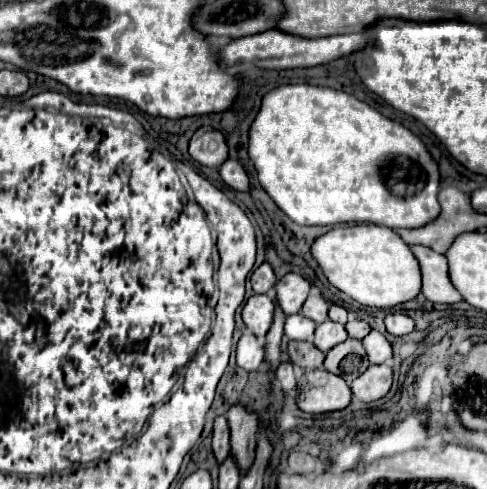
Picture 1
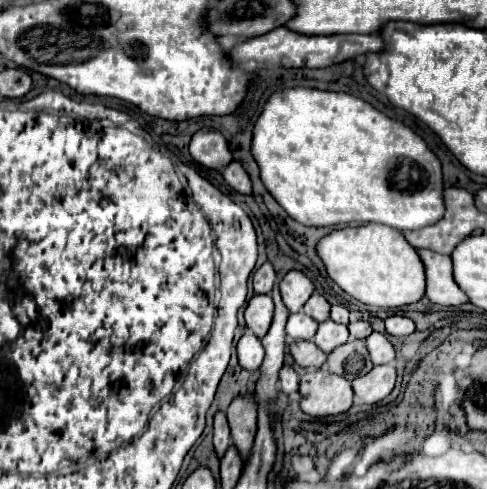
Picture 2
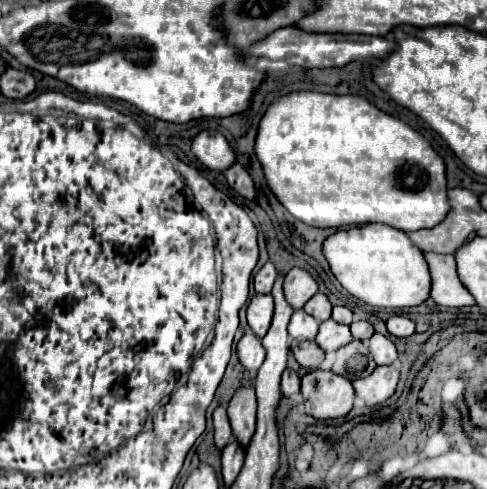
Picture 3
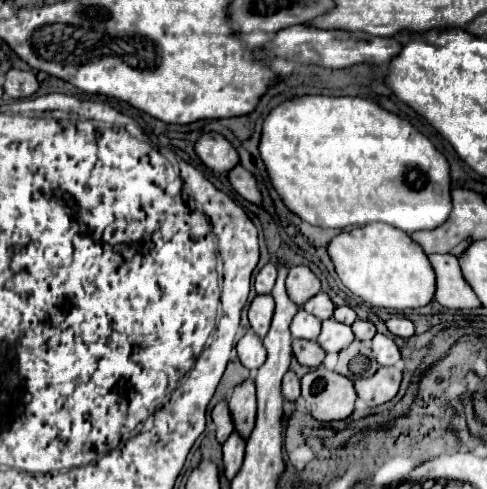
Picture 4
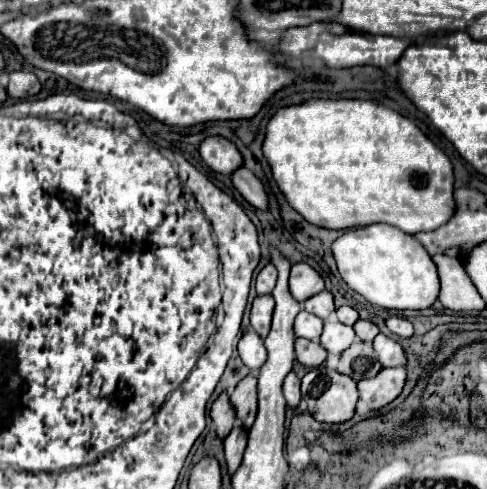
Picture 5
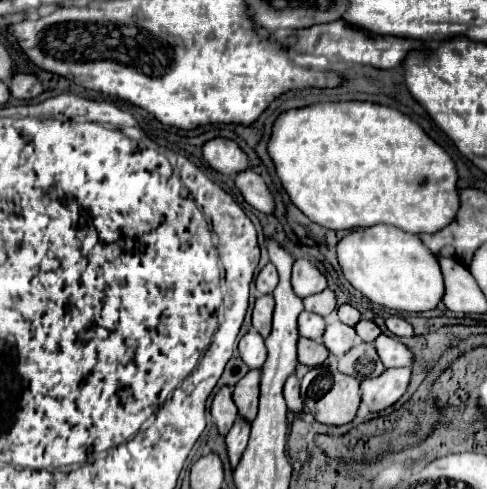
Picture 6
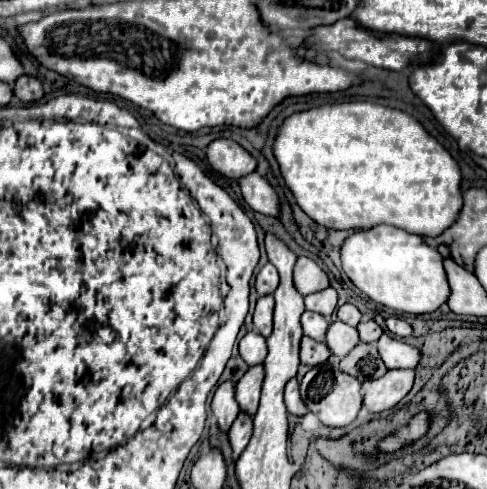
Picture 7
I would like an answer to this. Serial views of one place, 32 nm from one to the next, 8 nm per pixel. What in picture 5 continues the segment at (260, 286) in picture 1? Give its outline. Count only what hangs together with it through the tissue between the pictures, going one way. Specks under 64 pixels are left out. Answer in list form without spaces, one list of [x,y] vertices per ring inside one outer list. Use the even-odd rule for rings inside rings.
[[[268,262],[268,264],[258,272],[254,286],[256,286],[256,292],[258,292],[258,294],[270,294],[272,288],[274,288],[274,284],[276,284],[276,266],[274,266],[272,262]]]

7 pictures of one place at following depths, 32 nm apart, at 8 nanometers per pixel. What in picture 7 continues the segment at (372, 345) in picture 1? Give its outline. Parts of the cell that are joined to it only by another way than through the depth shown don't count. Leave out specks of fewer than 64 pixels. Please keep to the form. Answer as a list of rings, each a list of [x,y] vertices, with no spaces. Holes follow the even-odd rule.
[[[382,334],[378,340],[378,352],[386,368],[414,368],[418,364],[418,350],[404,344],[398,338]]]

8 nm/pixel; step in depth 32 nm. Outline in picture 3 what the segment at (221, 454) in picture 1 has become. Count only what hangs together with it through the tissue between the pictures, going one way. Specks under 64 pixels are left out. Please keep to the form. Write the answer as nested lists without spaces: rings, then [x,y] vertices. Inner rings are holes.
[[[218,406],[214,410],[214,444],[218,450],[224,450],[224,446],[232,440],[232,430],[228,424],[228,416],[226,416],[226,408]]]

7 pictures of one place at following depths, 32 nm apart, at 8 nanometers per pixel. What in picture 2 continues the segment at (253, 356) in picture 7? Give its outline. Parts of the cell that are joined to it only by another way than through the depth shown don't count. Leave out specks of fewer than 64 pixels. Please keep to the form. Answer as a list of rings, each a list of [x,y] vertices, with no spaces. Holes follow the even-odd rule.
[[[246,330],[242,334],[242,338],[238,340],[238,346],[236,346],[236,352],[238,352],[238,364],[244,368],[244,370],[258,370],[262,360],[264,360],[264,348],[262,348],[262,342],[250,332]]]

